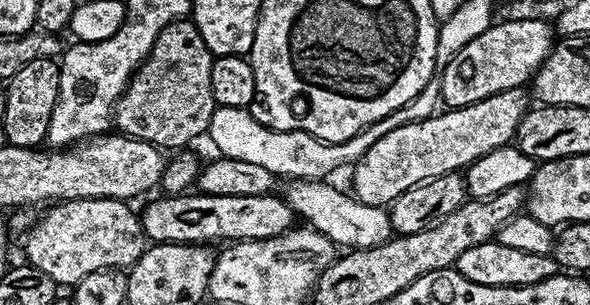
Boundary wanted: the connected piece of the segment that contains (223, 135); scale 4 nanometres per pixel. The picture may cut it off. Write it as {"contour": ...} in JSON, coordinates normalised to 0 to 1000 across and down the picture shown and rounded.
{"contour":[[[729,272],[688,348],[668,361],[668,374],[634,400],[625,420],[615,420],[612,433],[600,439],[600,452],[586,452],[586,466],[578,472],[551,472],[547,459],[536,459],[517,433],[466,433],[461,420],[444,413],[429,387],[425,364],[412,354],[368,351],[353,403],[351,443],[359,446],[359,472],[373,495],[368,502],[375,515],[451,544],[451,557],[458,557],[469,584],[495,577],[488,584],[539,590],[561,580],[556,574],[581,538],[602,541],[610,511],[620,505],[620,492],[627,492],[627,479],[641,466],[641,452],[661,439],[661,426],[675,426],[675,413],[688,413],[695,400],[734,377],[747,328],[744,272]]]}

